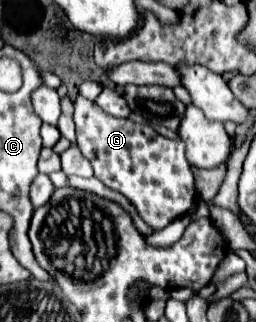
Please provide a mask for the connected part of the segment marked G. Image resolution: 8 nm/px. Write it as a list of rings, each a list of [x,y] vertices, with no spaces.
[[[80,94],[74,100],[74,124],[76,144],[92,162],[94,176],[108,188],[122,192],[136,206],[144,222],[154,230],[162,230],[198,202],[192,166],[184,156],[182,140],[168,140],[148,124],[112,118]]]

